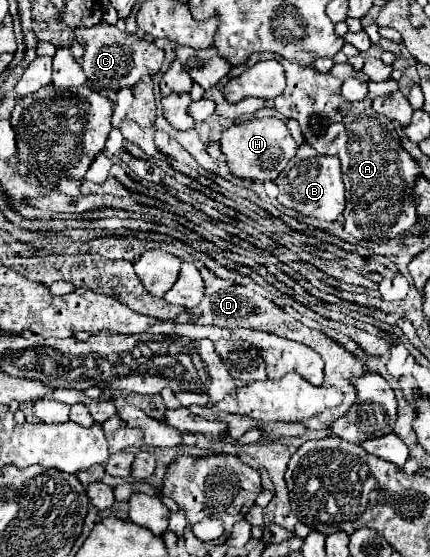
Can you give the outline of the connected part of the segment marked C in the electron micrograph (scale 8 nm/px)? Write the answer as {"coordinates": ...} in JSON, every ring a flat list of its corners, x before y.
{"coordinates":[[103,21,89,29,75,29,75,39,79,41,79,45,85,47,85,55,81,59,83,73,87,75,91,85,97,89,117,91,123,87,131,87,141,79,153,77,165,59,165,53,161,49,157,49,153,41,139,39,139,37,135,37,127,31,121,31,117,27,111,27]]}

